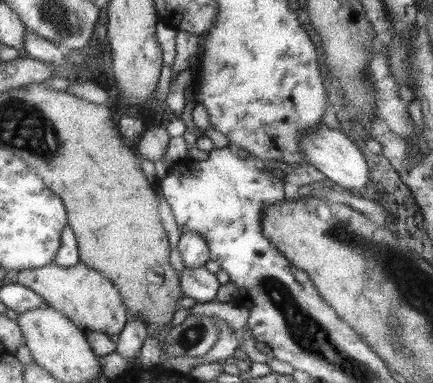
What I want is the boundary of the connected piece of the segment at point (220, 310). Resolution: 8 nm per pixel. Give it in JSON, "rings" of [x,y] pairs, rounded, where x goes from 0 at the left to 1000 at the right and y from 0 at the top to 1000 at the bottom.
{"rings":[[[483,786],[455,789],[450,799],[436,804],[436,817],[446,828],[508,828],[545,872],[554,872],[575,833],[577,812],[538,791]]]}

